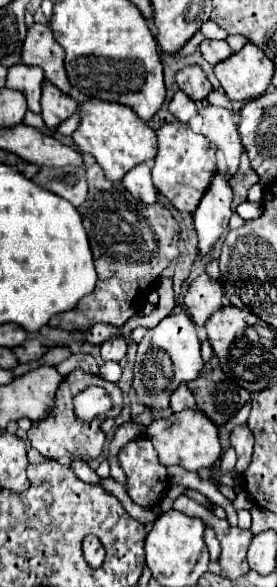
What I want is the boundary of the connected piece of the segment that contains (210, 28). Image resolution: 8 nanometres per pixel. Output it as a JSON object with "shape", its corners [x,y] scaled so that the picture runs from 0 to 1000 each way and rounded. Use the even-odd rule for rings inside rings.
{"shape":[[[747,34],[747,37],[726,44],[726,55],[740,58],[740,65],[783,65],[783,68],[812,68],[812,65],[827,61],[805,48],[776,44],[762,34]]]}

